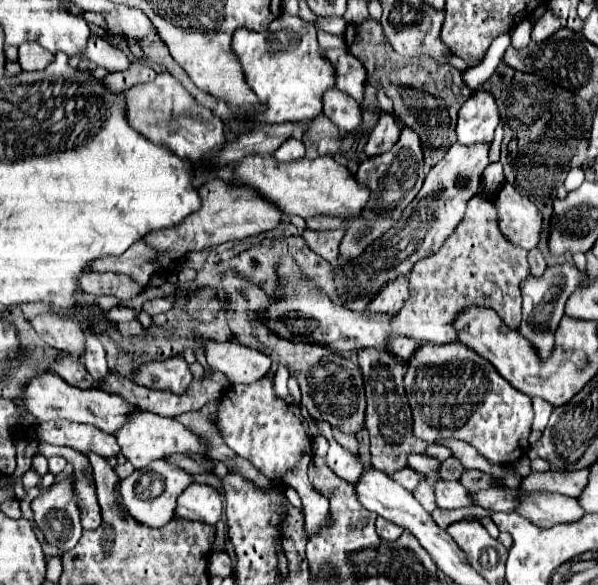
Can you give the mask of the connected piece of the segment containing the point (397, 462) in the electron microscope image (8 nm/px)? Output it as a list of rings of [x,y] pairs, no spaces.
[[[360,349],[358,363],[364,375],[364,387],[366,387],[366,399],[368,399],[366,429],[370,433],[372,465],[384,473],[400,471],[406,467],[408,453],[412,451],[422,453],[428,447],[426,441],[420,441],[412,435],[408,395],[402,387],[402,377],[408,369],[408,363],[402,359],[396,359],[394,355],[382,349]]]

